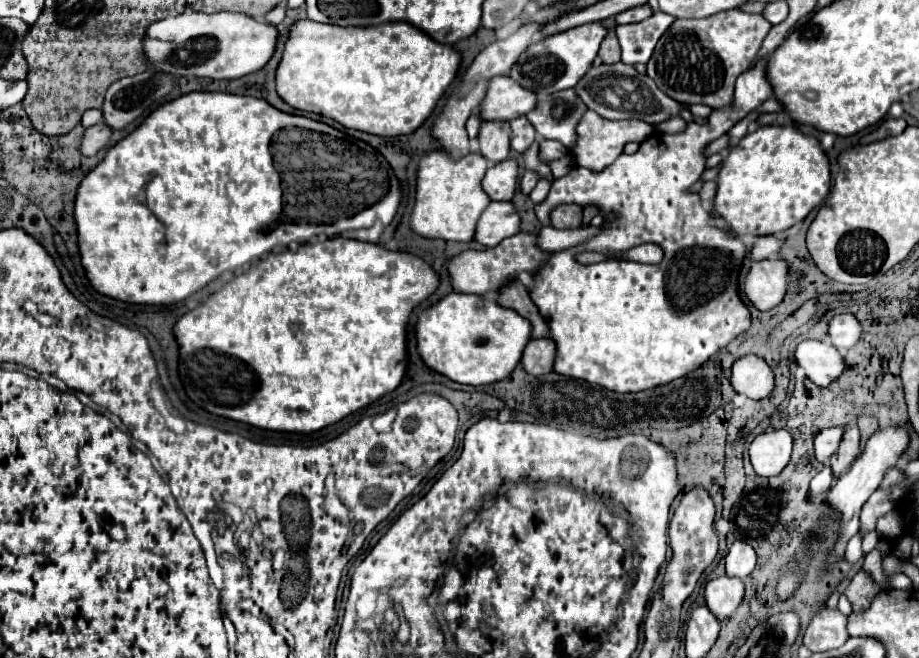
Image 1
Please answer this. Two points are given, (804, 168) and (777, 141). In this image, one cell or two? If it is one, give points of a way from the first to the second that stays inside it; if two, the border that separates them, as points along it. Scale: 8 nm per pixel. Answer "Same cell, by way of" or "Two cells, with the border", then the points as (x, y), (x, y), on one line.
Same cell, by way of (782, 147)

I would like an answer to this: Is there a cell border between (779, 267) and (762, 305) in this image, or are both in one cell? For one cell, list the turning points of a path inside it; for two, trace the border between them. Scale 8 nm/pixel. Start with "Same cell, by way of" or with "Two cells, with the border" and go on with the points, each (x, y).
Same cell, by way of (776, 287)

